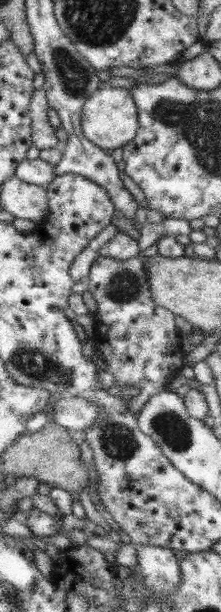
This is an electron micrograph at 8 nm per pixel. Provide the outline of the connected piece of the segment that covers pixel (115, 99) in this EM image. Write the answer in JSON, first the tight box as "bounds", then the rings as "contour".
{"bounds":[82,86,142,151],"contour":[[[109,86],[98,89],[88,99],[82,114],[85,136],[107,151],[123,149],[126,144],[136,139],[138,130],[142,127],[142,118],[139,115],[137,100],[134,99],[132,89]]]}

